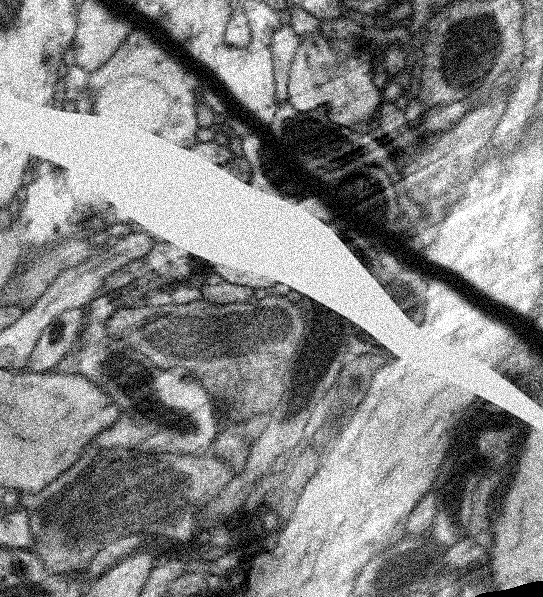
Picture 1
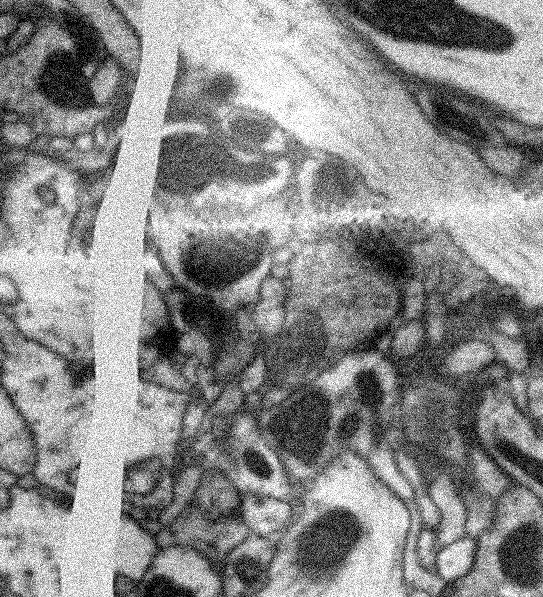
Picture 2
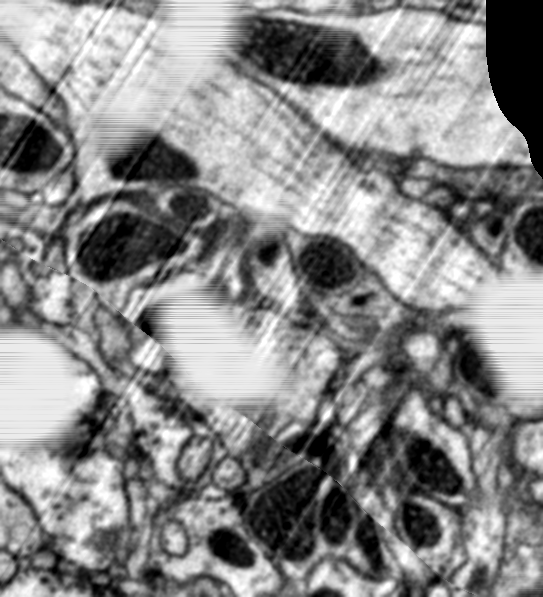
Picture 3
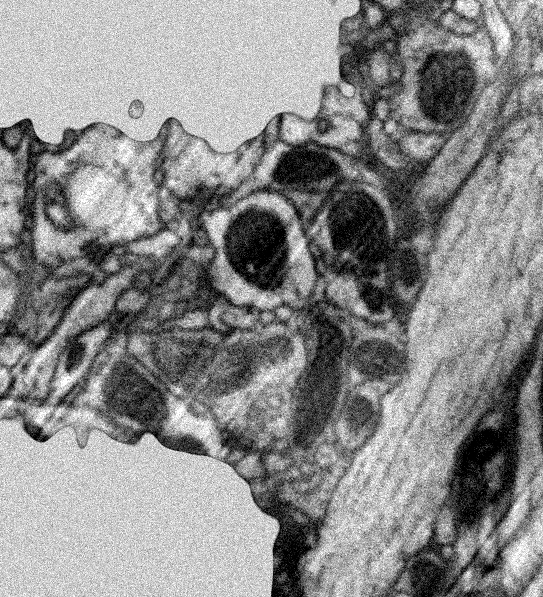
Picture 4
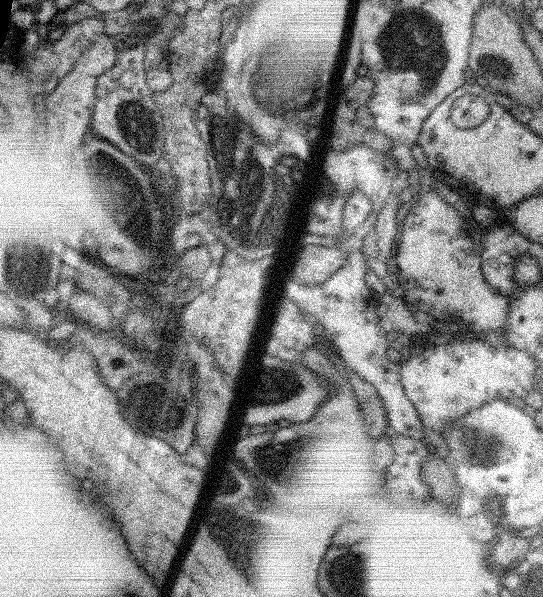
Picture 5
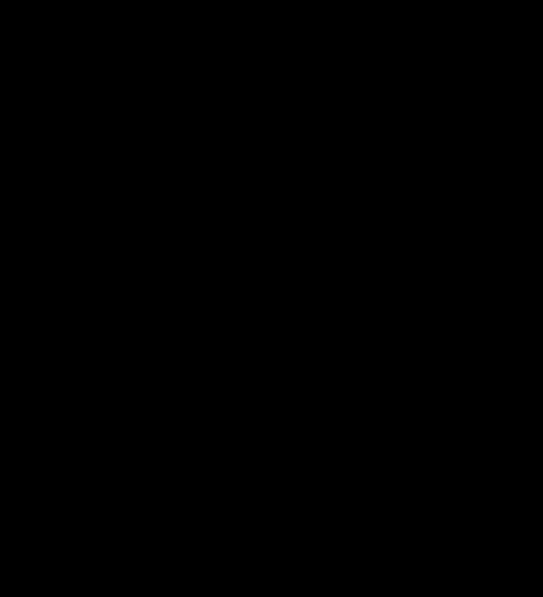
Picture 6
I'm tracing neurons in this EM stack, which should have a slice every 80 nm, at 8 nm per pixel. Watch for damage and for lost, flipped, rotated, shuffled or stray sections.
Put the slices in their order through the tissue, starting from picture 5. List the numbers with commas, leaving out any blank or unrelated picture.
5, 3, 2, 4, 1

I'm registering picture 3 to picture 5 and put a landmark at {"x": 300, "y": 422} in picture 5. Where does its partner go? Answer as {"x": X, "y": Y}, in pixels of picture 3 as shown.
{"x": 138, "y": 288}

